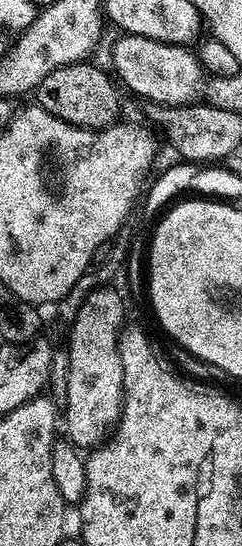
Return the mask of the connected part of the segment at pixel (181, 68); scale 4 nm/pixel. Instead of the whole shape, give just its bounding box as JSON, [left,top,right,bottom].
[112,34,204,107]

